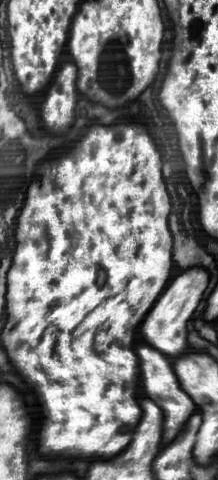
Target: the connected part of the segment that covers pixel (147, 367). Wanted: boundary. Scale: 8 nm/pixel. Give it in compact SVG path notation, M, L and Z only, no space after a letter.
M140 343L136 347L136 355L140 361L142 387L144 387L146 395L164 411L164 441L172 441L172 437L176 437L176 433L180 433L180 429L184 427L188 417L194 413L196 405L190 399L190 395L180 387L180 383L174 375L174 369L172 369L172 361L168 357L164 357L164 353L156 353L156 349L152 349L150 345Z

